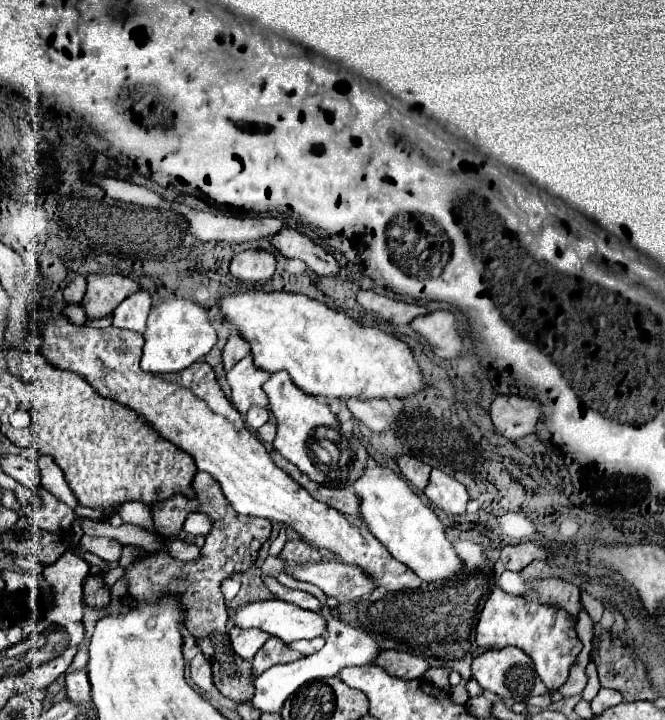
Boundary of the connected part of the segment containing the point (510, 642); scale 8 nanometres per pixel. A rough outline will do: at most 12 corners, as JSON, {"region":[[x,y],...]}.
{"region":[[494,588],[476,644],[522,648],[548,690],[582,642],[556,606]]}

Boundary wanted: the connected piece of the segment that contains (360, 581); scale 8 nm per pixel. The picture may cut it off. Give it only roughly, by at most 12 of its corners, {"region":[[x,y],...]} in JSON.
{"region":[[338,560],[286,564],[294,580],[340,602],[376,588],[364,572]]}

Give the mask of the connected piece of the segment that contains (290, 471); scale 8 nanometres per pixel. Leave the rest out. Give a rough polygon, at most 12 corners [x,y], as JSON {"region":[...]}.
{"region":[[270,450],[280,466],[312,498],[344,514],[360,516],[360,496],[352,488],[324,488],[292,462]]}

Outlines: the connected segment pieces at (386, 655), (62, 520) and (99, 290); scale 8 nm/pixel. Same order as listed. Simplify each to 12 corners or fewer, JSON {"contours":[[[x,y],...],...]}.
{"contours":[[[382,650],[374,664],[390,676],[420,678],[428,670],[426,660]],[[36,488],[44,508],[28,518],[40,530],[62,534],[72,530],[74,510],[46,488]],[[86,276],[88,320],[110,316],[138,290],[124,276]]]}

